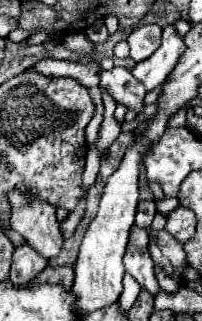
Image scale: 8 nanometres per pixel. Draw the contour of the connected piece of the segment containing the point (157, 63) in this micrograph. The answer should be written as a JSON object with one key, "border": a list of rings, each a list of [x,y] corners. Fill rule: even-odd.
{"border":[[[166,26],[162,34],[162,46],[148,60],[136,64],[136,68],[132,70],[134,78],[140,80],[148,92],[152,92],[168,78],[168,72],[172,72],[172,68],[176,66],[180,52],[184,52],[182,38],[176,34],[174,26]]]}

